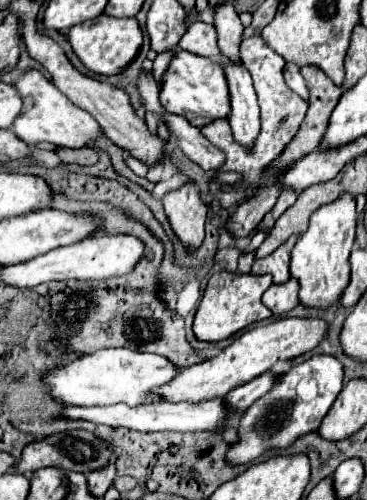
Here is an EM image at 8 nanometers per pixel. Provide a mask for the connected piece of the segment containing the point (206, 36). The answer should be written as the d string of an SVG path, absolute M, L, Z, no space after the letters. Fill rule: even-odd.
M196 21L188 27L188 31L182 35L180 49L190 51L194 55L202 55L202 57L216 57L220 53L218 45L216 45L216 31L212 25Z

